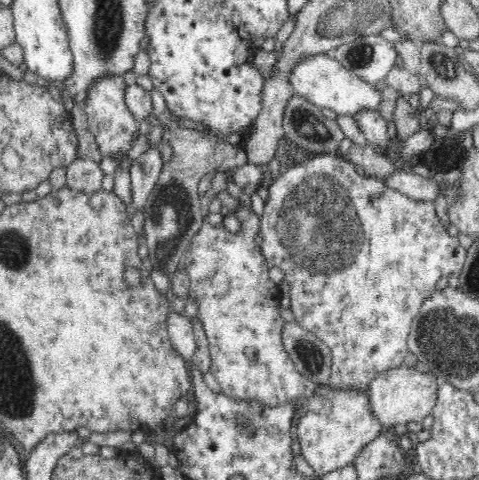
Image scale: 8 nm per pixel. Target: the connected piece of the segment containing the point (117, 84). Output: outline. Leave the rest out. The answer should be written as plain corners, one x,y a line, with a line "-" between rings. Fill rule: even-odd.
105,76
104,79
97,80
93,84
92,91
89,92
84,111
87,115
88,129
94,135
102,157
126,156
126,153
132,149
139,120
126,106
124,99
126,91
124,77

